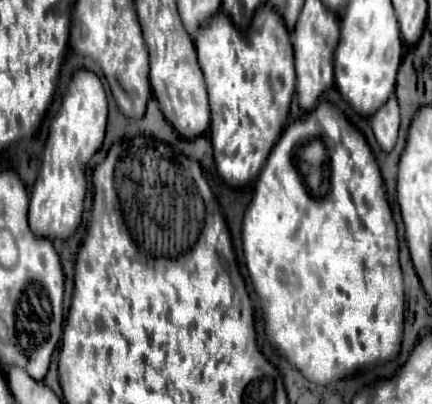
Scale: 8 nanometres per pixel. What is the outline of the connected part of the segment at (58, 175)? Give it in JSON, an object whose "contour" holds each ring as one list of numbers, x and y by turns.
{"contour":[[77,70,69,82,67,94,57,116,51,122,49,138,43,152,43,164,35,180,29,204,29,226,35,236,47,240,67,240,81,226,87,194,87,164,103,146,107,124,107,96,101,80,87,70]]}

